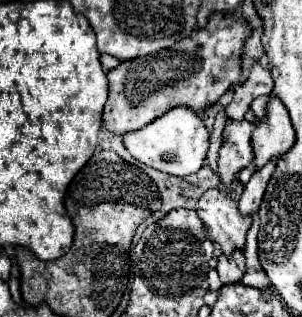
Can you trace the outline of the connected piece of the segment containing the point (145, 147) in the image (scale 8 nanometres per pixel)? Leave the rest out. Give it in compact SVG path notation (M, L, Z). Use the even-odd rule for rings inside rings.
M176 106L170 112L162 114L162 118L150 122L148 126L138 128L130 134L124 134L122 142L126 150L142 164L152 166L160 172L174 174L174 176L188 176L202 168L208 146L210 146L210 134L202 118L194 110L186 106Z

